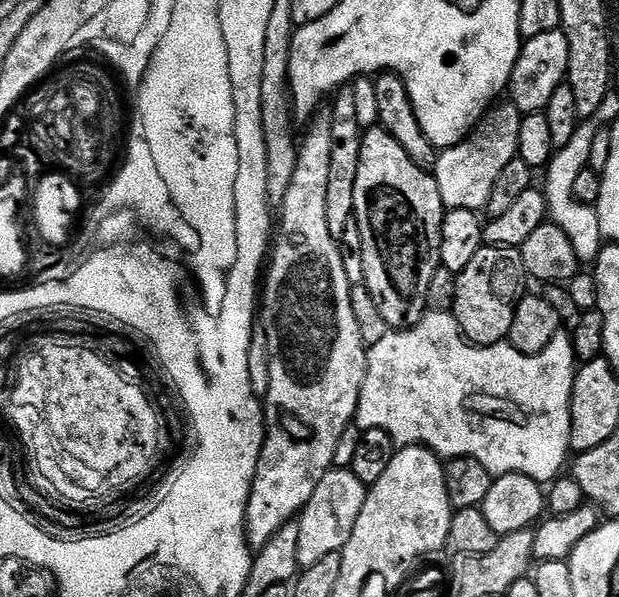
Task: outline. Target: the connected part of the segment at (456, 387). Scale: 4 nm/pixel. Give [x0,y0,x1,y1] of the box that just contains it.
[355,310,575,484]

